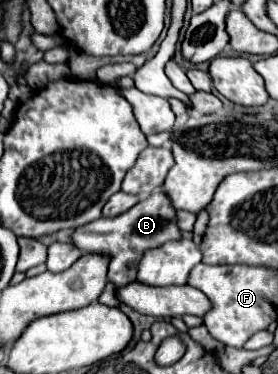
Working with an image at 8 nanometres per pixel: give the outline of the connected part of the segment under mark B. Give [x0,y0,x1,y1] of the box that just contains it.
[73,191,181,285]

